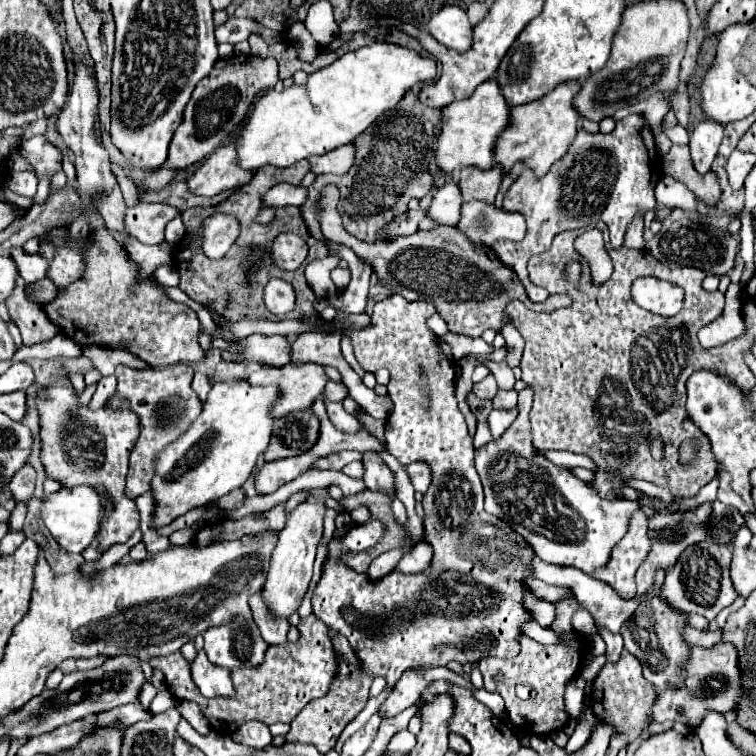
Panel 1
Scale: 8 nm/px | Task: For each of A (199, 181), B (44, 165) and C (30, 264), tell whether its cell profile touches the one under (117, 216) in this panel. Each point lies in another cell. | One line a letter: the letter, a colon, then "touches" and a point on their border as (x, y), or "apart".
A: apart
B: apart
C: apart

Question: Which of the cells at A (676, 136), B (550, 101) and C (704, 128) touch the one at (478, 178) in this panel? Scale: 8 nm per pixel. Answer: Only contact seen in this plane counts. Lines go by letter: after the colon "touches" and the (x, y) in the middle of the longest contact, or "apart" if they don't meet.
A: apart
B: touches (500, 168)
C: apart

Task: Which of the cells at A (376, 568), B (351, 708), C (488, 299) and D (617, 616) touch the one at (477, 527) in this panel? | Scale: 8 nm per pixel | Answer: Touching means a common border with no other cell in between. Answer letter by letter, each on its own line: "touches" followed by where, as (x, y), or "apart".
A: touches (381, 577)
B: touches (355, 653)
C: touches (416, 300)
D: touches (529, 564)

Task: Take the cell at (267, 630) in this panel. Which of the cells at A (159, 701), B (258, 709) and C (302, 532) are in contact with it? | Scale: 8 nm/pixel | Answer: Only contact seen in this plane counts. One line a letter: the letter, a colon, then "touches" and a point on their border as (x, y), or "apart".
A: apart
B: touches (279, 643)
C: touches (268, 609)

